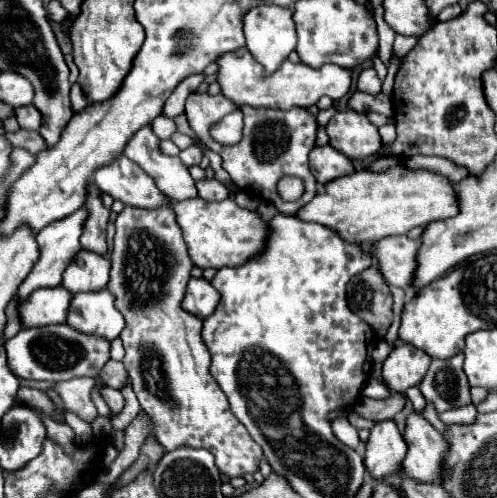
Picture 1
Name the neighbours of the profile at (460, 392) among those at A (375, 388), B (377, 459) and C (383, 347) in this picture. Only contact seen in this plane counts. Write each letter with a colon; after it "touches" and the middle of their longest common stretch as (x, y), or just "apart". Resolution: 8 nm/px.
A: apart
B: apart
C: apart

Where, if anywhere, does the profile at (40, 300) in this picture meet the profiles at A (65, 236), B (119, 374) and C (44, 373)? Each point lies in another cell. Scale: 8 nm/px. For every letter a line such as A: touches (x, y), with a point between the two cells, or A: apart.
A: touches (40, 288)
B: apart
C: touches (43, 326)

